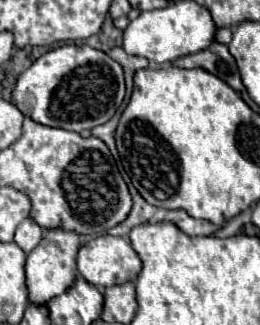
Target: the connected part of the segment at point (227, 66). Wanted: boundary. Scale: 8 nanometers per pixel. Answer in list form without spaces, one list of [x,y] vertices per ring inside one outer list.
[[[212,43],[212,45],[210,45],[208,49],[204,49],[204,51],[198,51],[198,53],[186,55],[186,57],[180,57],[180,59],[176,59],[172,65],[184,67],[184,69],[202,67],[202,69],[214,73],[216,77],[220,77],[222,81],[226,81],[232,89],[236,89],[236,91],[240,91],[240,93],[244,91],[244,85],[242,85],[242,79],[240,79],[236,61],[234,61],[234,57],[230,55],[228,47],[222,45],[222,43]]]

